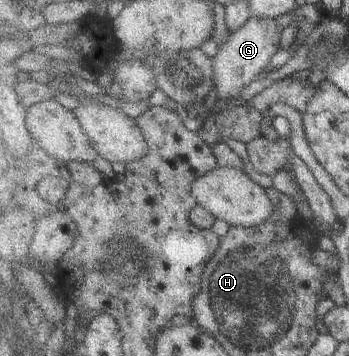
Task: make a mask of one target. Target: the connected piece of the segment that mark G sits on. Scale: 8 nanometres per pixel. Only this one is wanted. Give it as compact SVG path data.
M252 16L241 30L231 33L229 40L220 45L215 57L215 83L218 99L234 99L254 81L258 80L264 69L272 63L274 55L280 51L284 28L278 25L276 18Z

